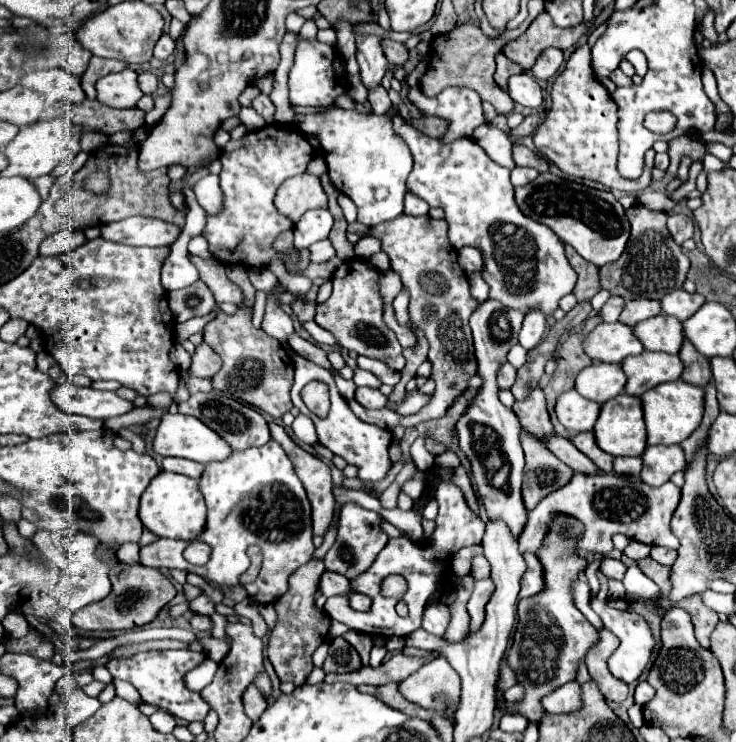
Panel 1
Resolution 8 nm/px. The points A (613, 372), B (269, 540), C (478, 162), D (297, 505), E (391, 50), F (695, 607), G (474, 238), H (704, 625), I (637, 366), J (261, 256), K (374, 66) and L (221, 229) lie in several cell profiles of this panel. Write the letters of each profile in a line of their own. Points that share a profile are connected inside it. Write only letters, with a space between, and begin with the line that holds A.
A
B D
C G
E
F H
I
J L
K

